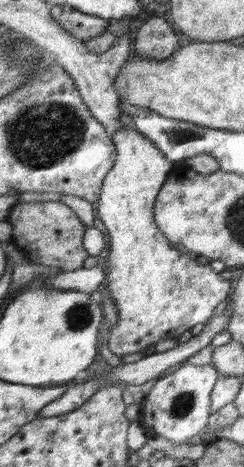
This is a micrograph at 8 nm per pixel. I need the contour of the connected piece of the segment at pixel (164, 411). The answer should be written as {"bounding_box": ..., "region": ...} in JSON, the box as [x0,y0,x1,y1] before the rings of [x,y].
{"bounding_box":[137,364,221,445],"region":[[[180,364],[157,379],[148,396],[142,398],[137,421],[149,437],[161,436],[174,445],[188,443],[209,424],[213,388],[221,377],[212,364]]]}

